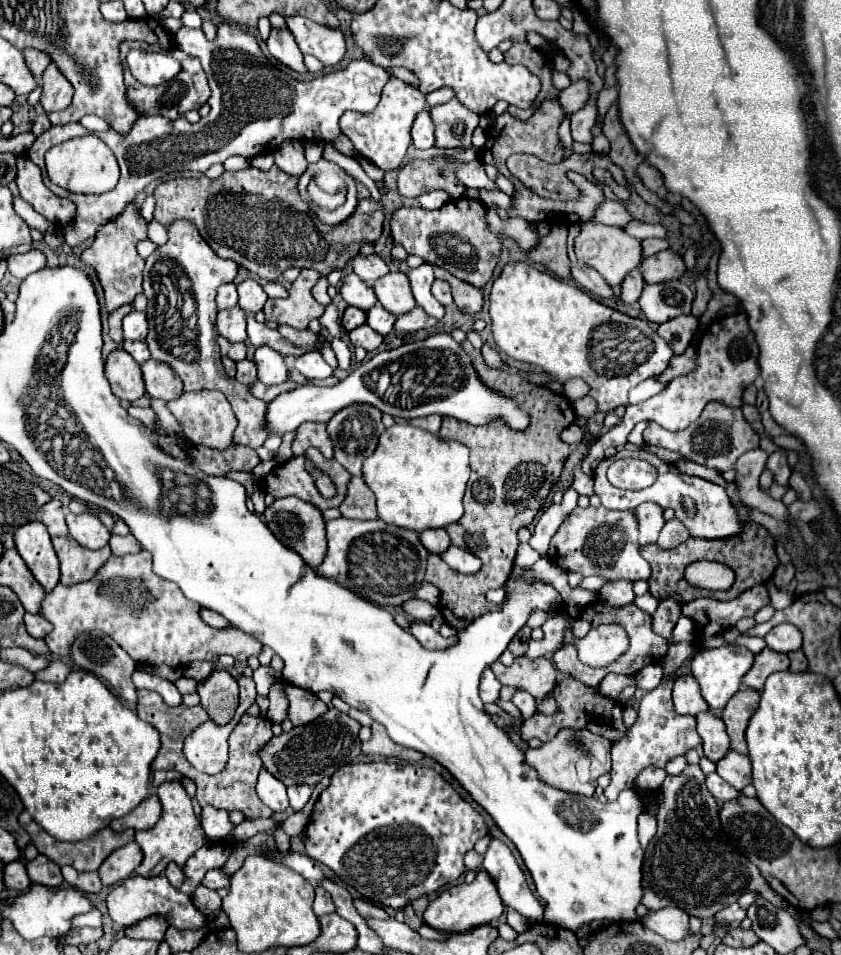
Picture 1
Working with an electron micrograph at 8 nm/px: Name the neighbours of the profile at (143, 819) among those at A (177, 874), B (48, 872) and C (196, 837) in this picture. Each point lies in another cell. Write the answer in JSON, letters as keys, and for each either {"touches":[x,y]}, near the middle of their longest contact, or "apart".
{"A":"apart","B":"apart","C":{"touches":[159,816]}}

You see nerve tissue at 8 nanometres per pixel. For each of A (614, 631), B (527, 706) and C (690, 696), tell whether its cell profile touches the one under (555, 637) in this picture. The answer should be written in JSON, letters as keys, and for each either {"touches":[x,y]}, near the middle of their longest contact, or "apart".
{"A":{"touches":[564,634]},"B":"apart","C":"apart"}

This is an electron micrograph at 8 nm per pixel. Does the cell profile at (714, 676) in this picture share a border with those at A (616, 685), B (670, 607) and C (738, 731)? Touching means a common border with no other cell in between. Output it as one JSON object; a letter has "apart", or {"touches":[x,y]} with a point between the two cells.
{"A":"apart","B":"apart","C":{"touches":[731,697]}}

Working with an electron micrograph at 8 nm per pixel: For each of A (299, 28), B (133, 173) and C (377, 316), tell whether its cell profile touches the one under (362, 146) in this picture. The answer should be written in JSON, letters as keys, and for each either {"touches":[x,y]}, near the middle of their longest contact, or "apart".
{"A":"apart","B":{"touches":[363,112]},"C":"apart"}

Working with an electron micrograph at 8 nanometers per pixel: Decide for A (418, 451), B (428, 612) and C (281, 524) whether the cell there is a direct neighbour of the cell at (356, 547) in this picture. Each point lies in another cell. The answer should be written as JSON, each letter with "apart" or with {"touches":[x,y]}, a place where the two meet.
{"A":{"touches":[407,529]},"B":{"touches":[406,601]},"C":{"touches":[326,545]}}

